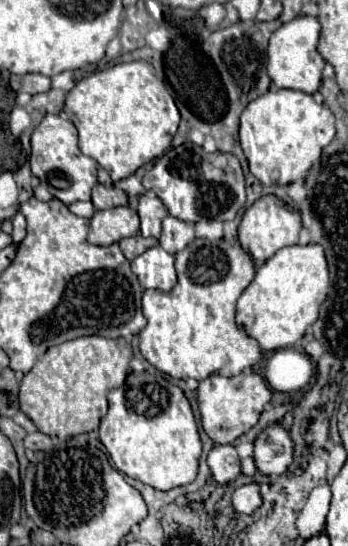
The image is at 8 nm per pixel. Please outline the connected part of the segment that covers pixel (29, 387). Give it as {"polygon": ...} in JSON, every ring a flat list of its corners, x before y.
{"polygon":[[84,336,84,338,68,340,60,346,52,346,46,350,44,356,38,358,36,366,22,378,20,408,26,416,30,416,30,420,36,424,40,432,50,436,54,446,58,444,58,440,92,432,98,428,102,416,106,414,108,392,124,384,130,358,132,358,132,346,124,338,112,340,112,338,102,338,102,336]]}

